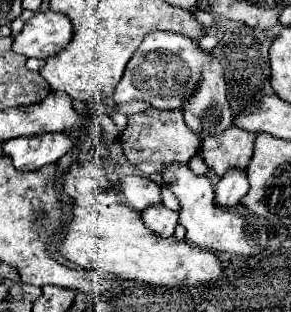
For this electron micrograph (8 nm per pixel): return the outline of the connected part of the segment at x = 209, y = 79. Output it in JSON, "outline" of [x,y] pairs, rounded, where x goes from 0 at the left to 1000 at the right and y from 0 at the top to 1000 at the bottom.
{"outline":[[[732,189],[725,215],[704,221],[691,272],[643,324],[629,362],[636,401],[649,401],[649,413],[663,413],[691,446],[711,433],[753,433],[801,401],[766,221],[746,189]]]}

